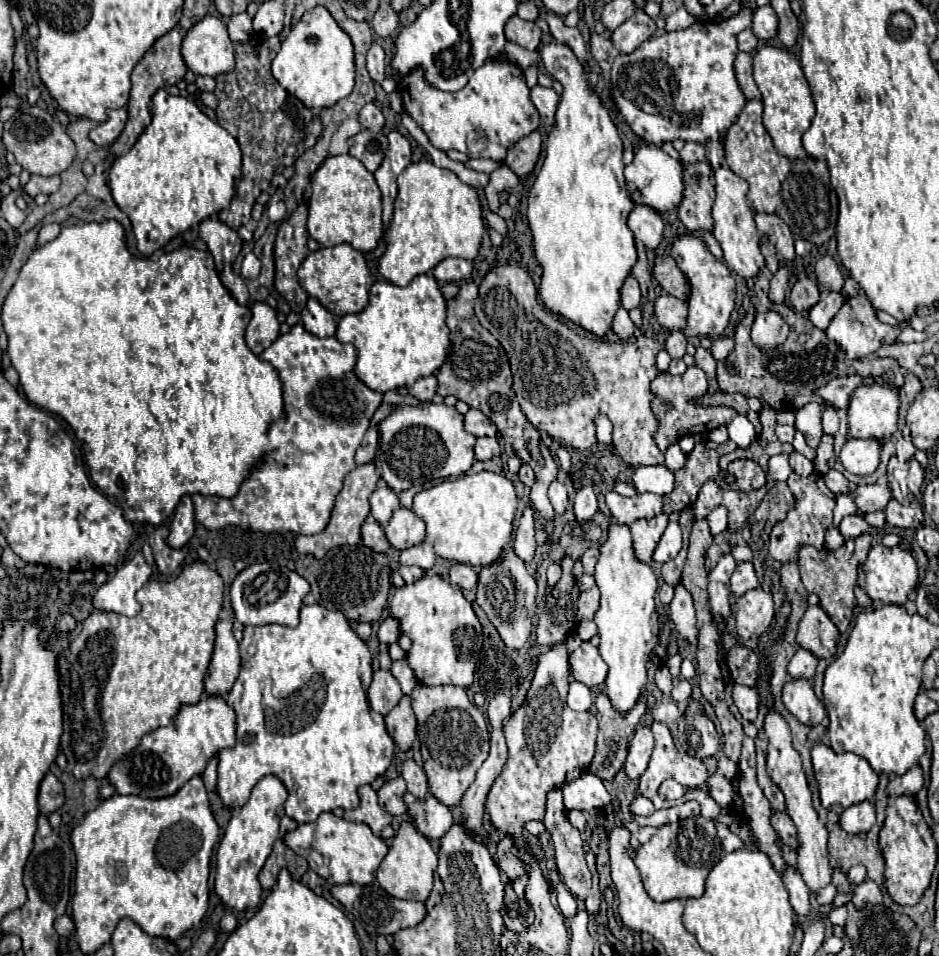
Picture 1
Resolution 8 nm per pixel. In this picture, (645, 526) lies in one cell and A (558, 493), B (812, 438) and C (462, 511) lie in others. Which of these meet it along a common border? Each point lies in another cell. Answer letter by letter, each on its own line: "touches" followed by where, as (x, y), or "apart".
A: apart
B: apart
C: apart

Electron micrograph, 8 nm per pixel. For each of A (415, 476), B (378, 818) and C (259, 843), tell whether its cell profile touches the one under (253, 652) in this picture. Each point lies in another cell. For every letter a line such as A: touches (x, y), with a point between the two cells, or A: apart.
A: apart
B: touches (358, 797)
C: touches (256, 784)

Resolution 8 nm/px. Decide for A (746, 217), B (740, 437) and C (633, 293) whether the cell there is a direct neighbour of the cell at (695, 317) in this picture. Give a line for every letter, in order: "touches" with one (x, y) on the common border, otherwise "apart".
A: touches (728, 267)
B: apart
C: apart

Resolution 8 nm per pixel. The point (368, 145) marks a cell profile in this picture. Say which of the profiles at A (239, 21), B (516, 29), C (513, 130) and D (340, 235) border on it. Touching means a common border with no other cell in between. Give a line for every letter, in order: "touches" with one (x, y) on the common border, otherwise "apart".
A: apart
B: apart
C: apart
D: touches (361, 163)

